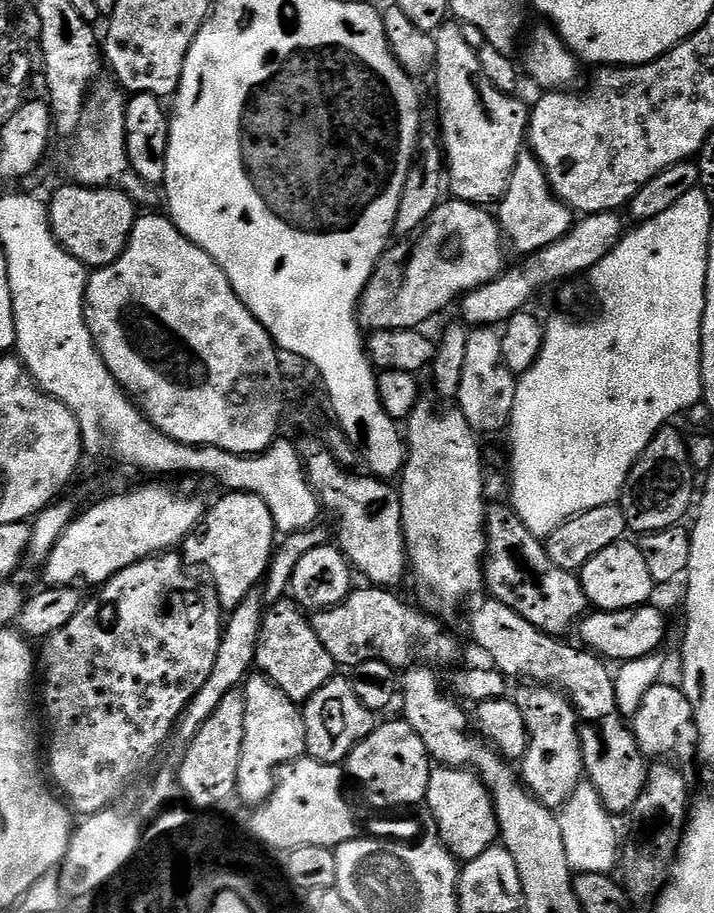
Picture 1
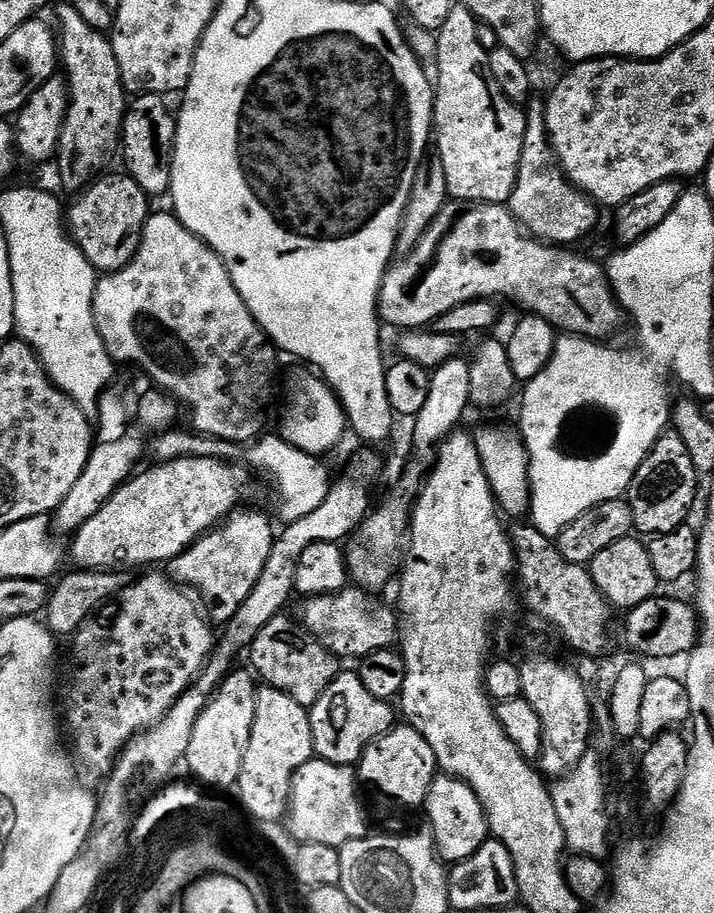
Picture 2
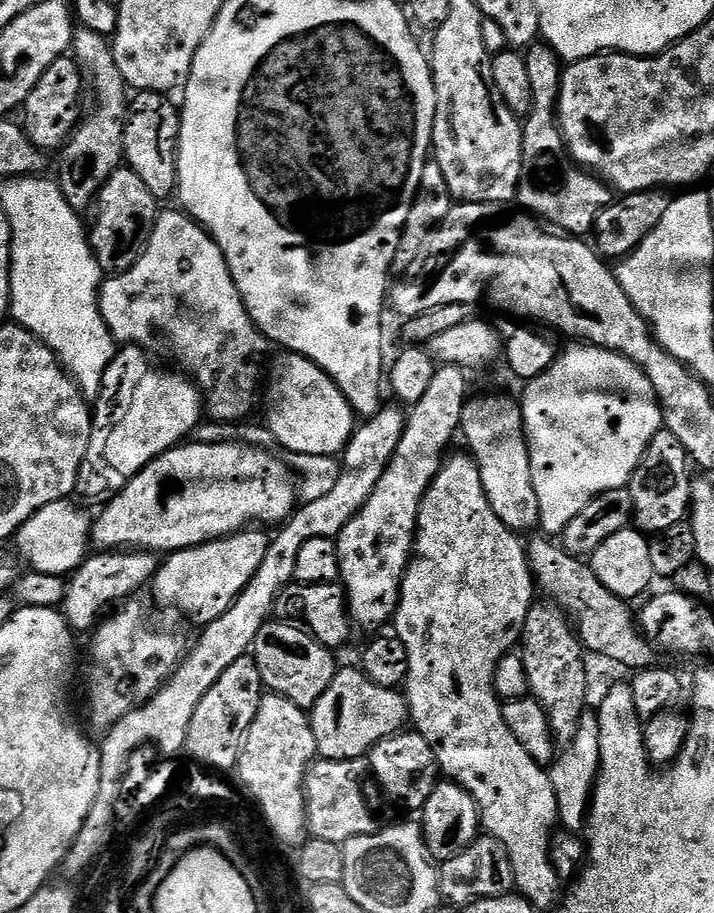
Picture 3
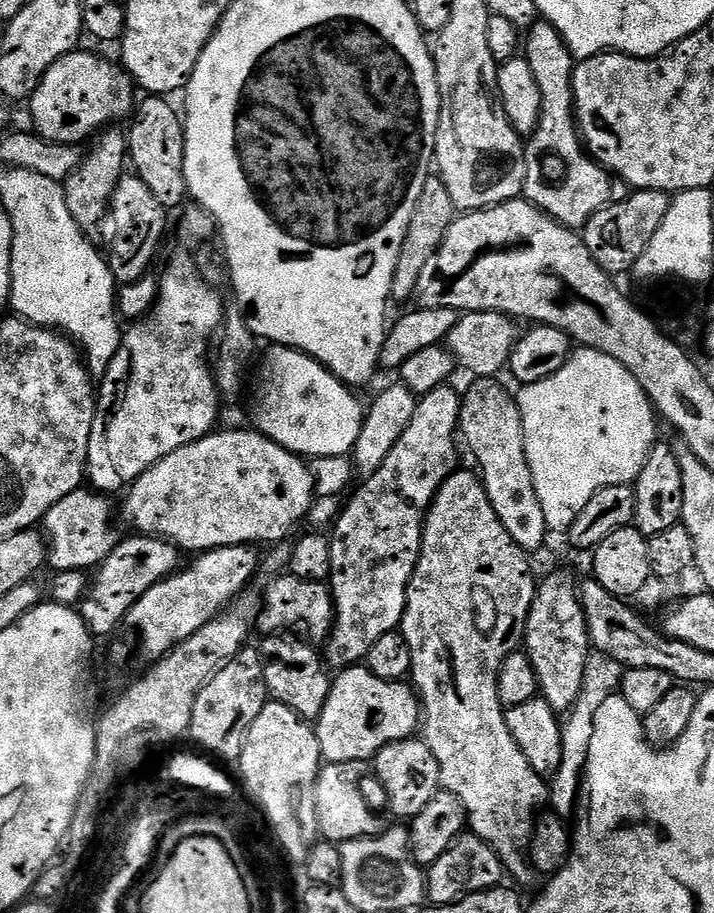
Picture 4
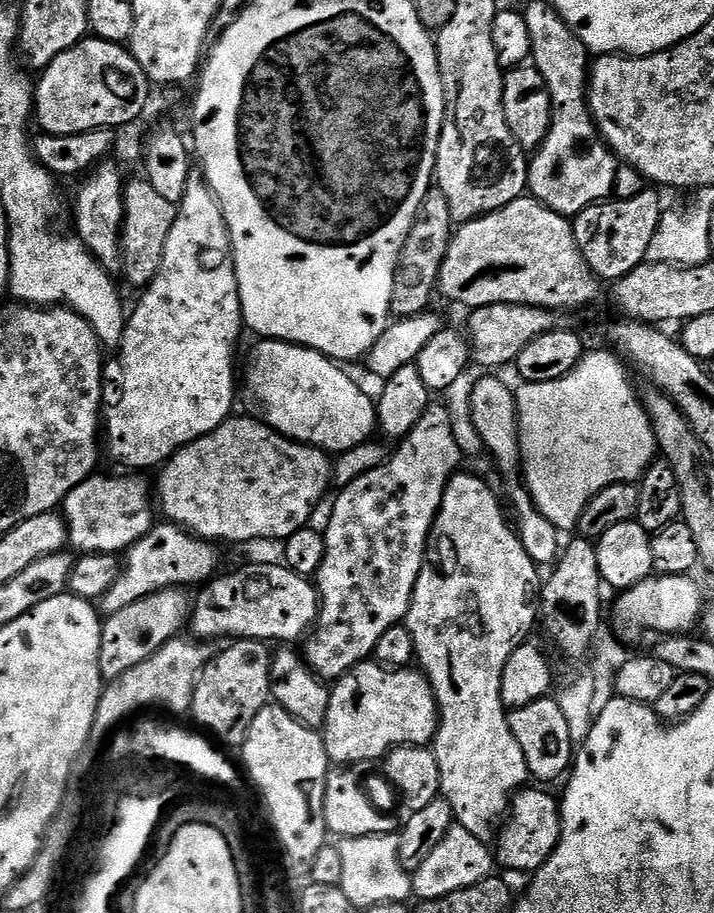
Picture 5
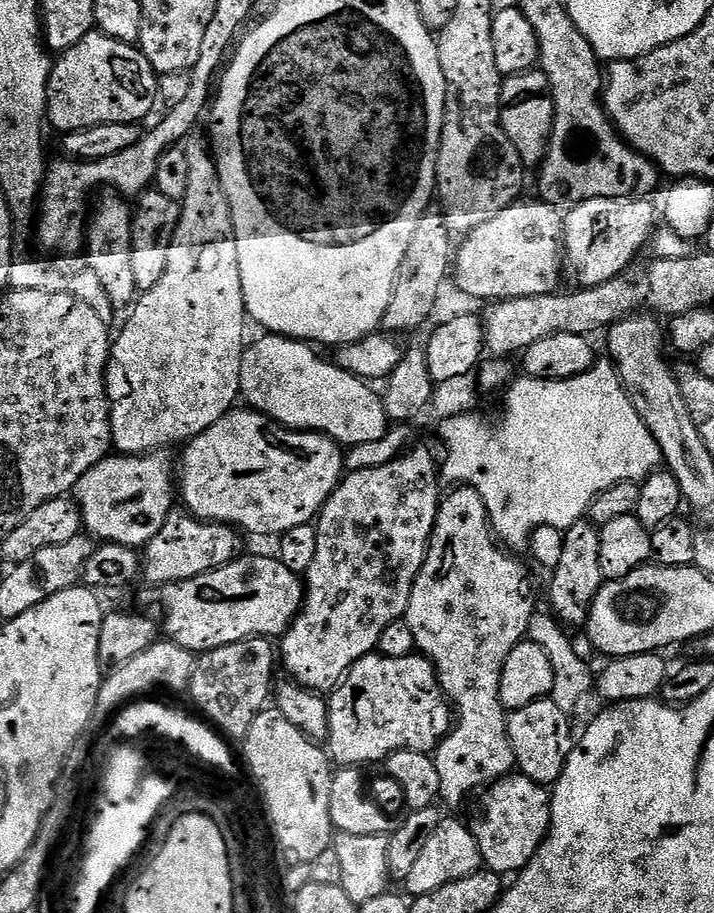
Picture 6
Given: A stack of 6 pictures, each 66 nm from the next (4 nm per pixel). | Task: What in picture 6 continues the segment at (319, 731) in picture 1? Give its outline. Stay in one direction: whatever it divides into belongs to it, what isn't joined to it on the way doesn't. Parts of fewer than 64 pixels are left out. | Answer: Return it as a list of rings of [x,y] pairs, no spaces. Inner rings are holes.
[[[373,654],[371,656],[363,656],[360,661],[348,672],[344,677],[339,688],[331,693],[328,700],[328,713],[330,714],[330,730],[326,741],[327,751],[330,753],[331,759],[340,766],[365,766],[364,764],[376,764],[387,761],[390,754],[394,754],[398,750],[414,750],[415,752],[431,753],[440,745],[440,741],[452,731],[454,727],[454,709],[448,703],[448,697],[444,695],[444,691],[440,688],[440,679],[436,676],[436,667],[432,665],[432,661],[423,654],[413,654],[406,658],[390,658]]]

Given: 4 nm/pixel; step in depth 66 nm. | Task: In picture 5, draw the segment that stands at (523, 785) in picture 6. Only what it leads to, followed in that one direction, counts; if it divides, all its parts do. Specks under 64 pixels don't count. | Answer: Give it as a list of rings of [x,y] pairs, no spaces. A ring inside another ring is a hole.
[[[525,786],[513,796],[510,811],[498,832],[500,845],[494,848],[499,867],[501,864],[512,872],[531,874],[552,857],[560,841],[560,805],[557,797],[548,792],[551,791],[540,786]]]

